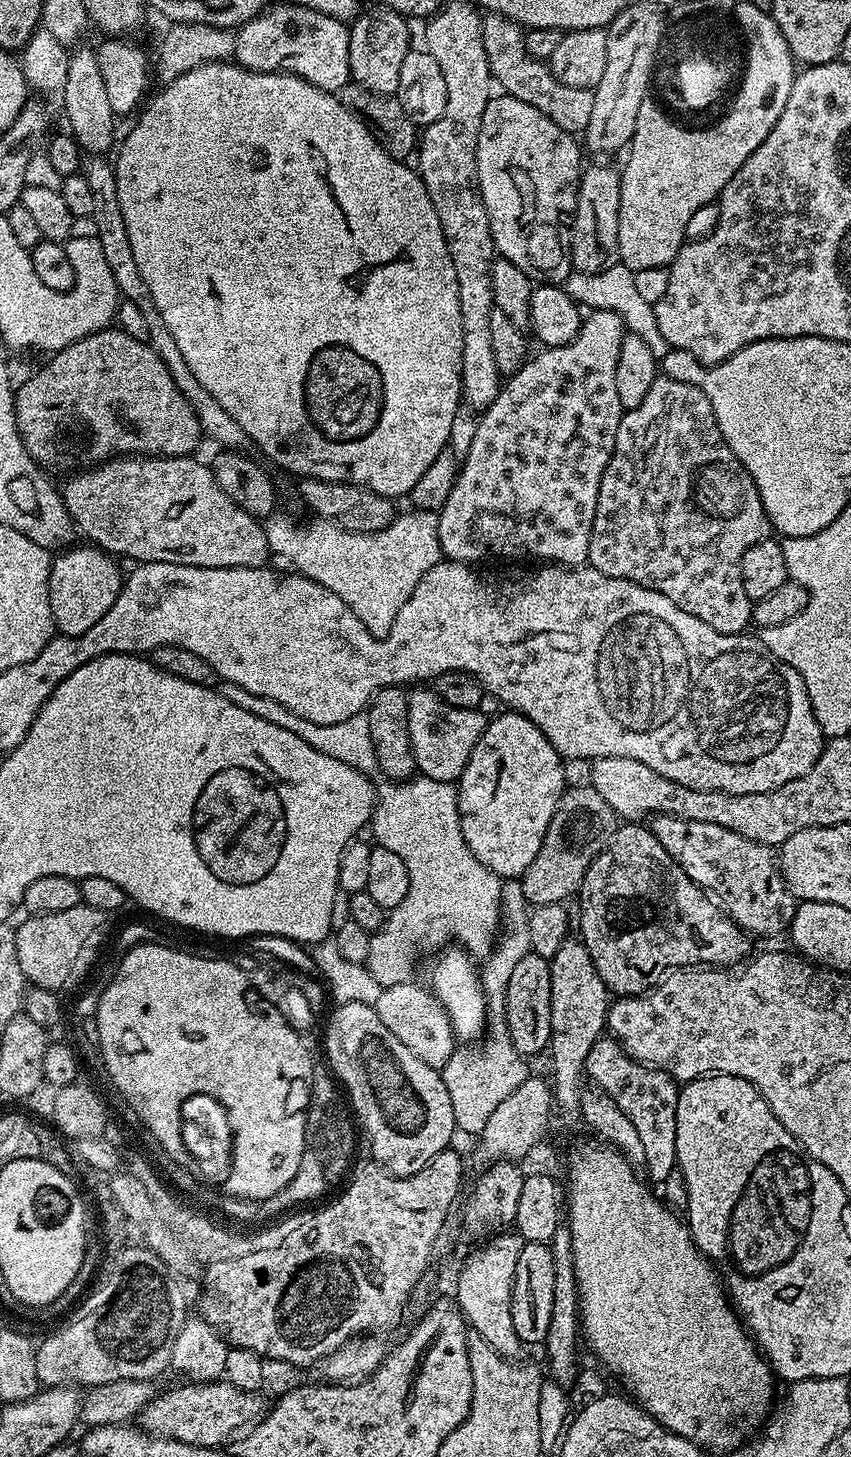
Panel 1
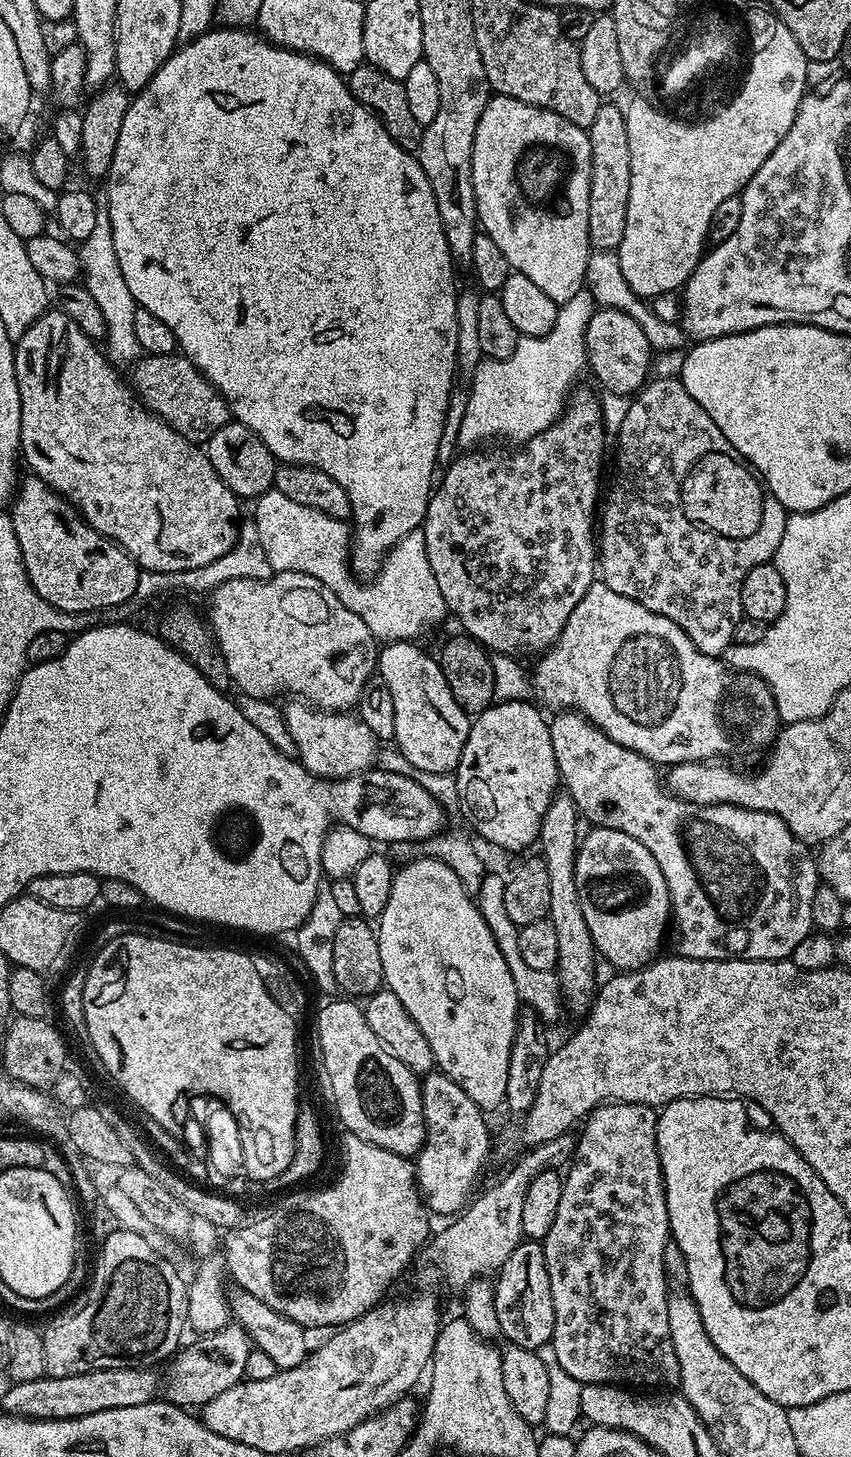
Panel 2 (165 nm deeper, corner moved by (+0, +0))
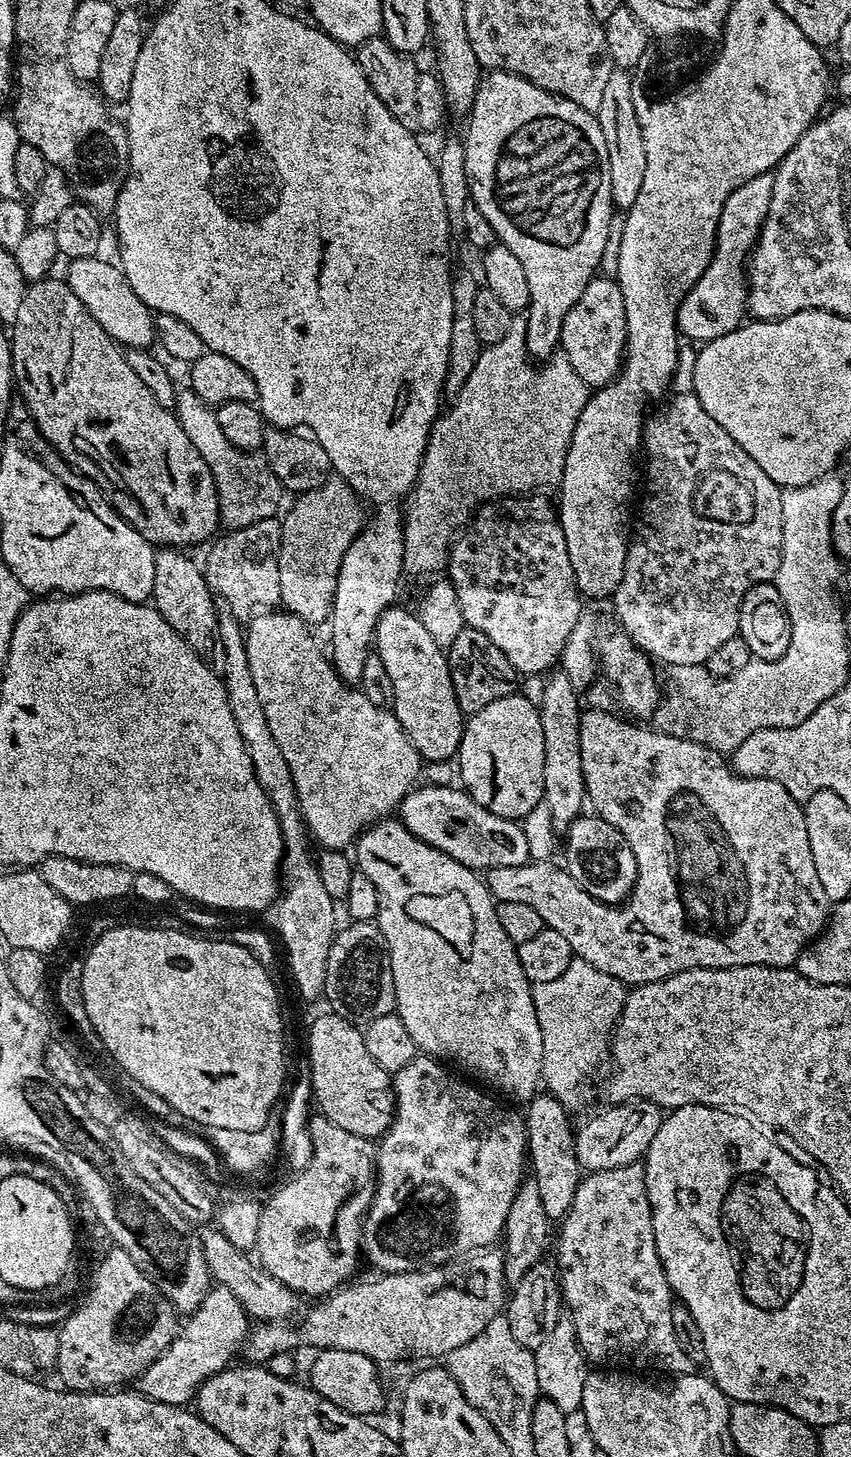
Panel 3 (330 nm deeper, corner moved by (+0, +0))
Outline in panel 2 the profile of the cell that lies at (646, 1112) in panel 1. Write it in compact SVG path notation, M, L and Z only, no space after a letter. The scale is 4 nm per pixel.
M602 1104L592 1111L583 1121L578 1132L576 1155L572 1157L563 1177L562 1202L558 1202L558 1215L554 1217L554 1226L550 1234L542 1241L546 1258L546 1274L550 1274L550 1298L554 1298L554 1330L552 1344L558 1363L571 1378L580 1385L619 1384L621 1386L639 1386L644 1390L664 1390L679 1385L678 1357L671 1341L667 1300L670 1289L666 1270L663 1269L663 1251L670 1243L668 1230L668 1211L664 1193L664 1175L658 1154L657 1109L651 1104Z

